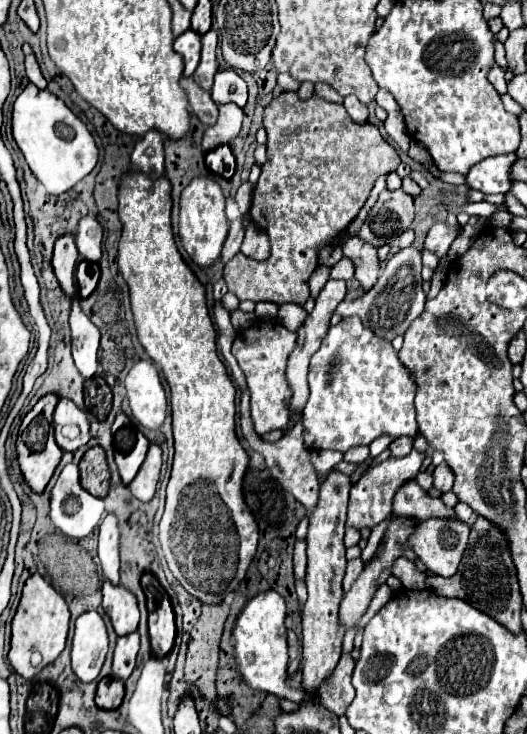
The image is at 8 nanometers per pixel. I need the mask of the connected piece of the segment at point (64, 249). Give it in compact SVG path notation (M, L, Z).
M64 234L62 238L56 240L52 266L54 266L56 278L60 280L62 290L72 298L76 296L76 282L74 282L76 264L78 264L78 250L76 250L76 244L74 244L74 236Z

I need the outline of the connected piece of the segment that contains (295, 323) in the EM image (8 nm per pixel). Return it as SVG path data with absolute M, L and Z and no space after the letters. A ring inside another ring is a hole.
M288 303L280 306L280 312L278 312L278 320L282 322L282 326L286 326L288 330L296 332L298 328L304 322L306 318L306 310L302 306L296 306L296 304Z

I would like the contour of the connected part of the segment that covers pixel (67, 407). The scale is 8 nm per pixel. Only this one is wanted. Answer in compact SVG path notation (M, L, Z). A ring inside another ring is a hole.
M60 398L54 410L54 434L62 450L74 452L90 440L90 422L86 412L80 410L72 400Z

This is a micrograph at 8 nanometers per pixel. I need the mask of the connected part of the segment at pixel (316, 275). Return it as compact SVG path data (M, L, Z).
M318 266L309 280L310 295L313 299L316 299L321 289L324 287L326 282L329 280L331 268L327 266Z

